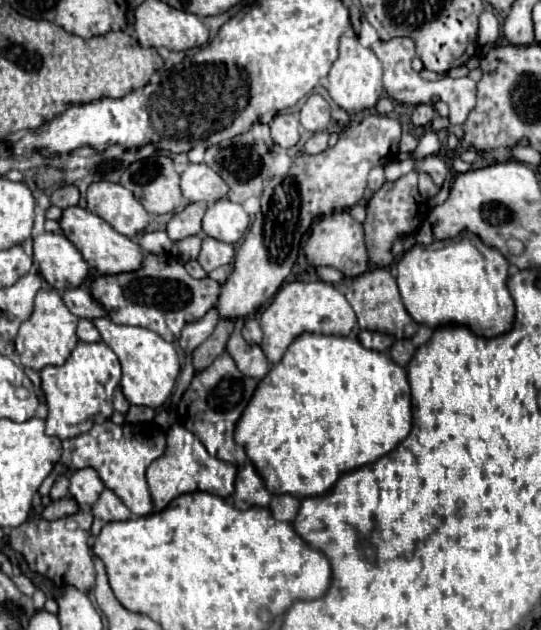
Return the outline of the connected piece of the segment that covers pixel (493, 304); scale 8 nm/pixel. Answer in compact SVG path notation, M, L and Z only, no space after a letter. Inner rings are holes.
M461 232L449 240L435 240L429 246L415 244L397 264L397 286L405 310L417 324L441 328L449 324L479 328L493 322L505 322L515 316L509 294L509 260L473 234Z

